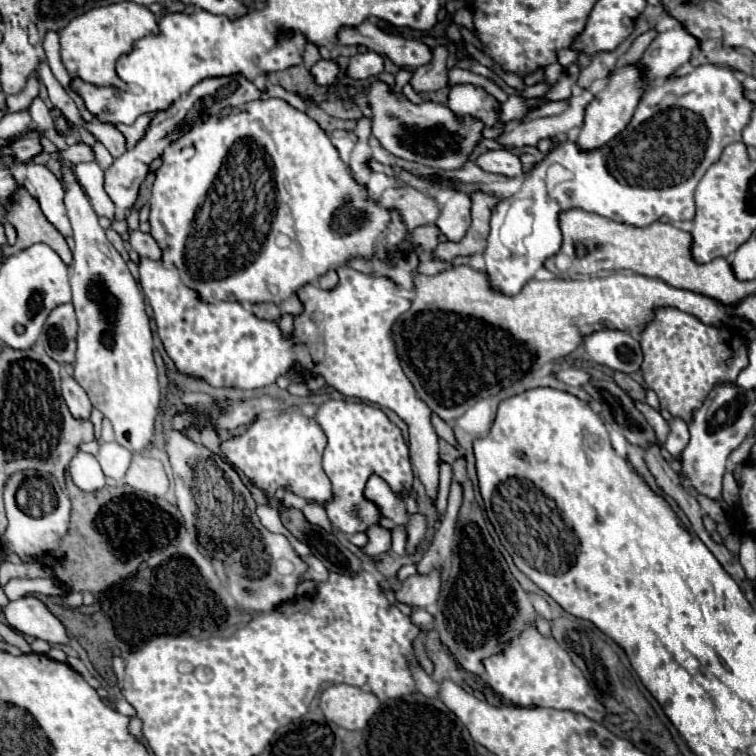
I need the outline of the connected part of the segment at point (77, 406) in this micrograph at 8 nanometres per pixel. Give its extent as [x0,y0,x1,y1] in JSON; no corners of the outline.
[62,376,92,418]

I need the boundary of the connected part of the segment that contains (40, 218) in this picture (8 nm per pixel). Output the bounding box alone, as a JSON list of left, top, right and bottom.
[4,184,72,264]

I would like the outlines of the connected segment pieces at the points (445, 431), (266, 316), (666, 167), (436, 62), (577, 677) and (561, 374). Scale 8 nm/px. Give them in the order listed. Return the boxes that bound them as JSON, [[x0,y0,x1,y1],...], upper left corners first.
[[432,414,458,446],[254,304,282,322],[478,62,754,296],[410,46,448,92],[484,628,604,722],[556,368,590,386]]

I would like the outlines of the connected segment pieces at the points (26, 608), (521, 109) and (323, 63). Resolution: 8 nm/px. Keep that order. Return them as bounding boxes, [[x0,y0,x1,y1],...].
[[3,596,68,644],[500,96,540,122],[310,58,340,86]]

